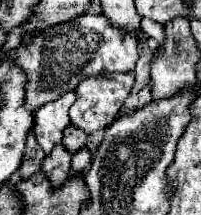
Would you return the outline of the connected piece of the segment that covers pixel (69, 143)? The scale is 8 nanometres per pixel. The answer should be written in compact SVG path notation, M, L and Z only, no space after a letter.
M69 125L69 127L65 129L65 133L63 133L63 147L65 147L69 153L75 155L75 153L81 151L85 145L87 145L87 133L83 133L81 129Z

